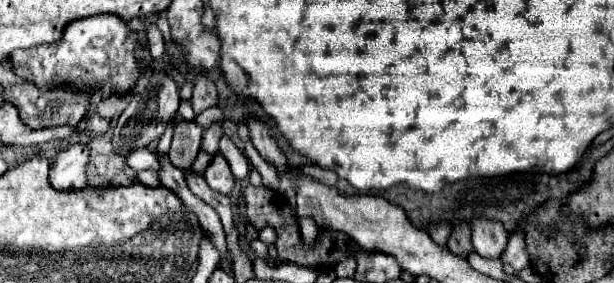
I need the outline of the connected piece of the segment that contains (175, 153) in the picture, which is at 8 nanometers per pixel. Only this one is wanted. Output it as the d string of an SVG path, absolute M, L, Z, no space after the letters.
M185 119L177 121L173 143L169 149L169 161L179 169L191 167L199 151L201 135L203 135L203 129L197 127L195 121L185 121Z

